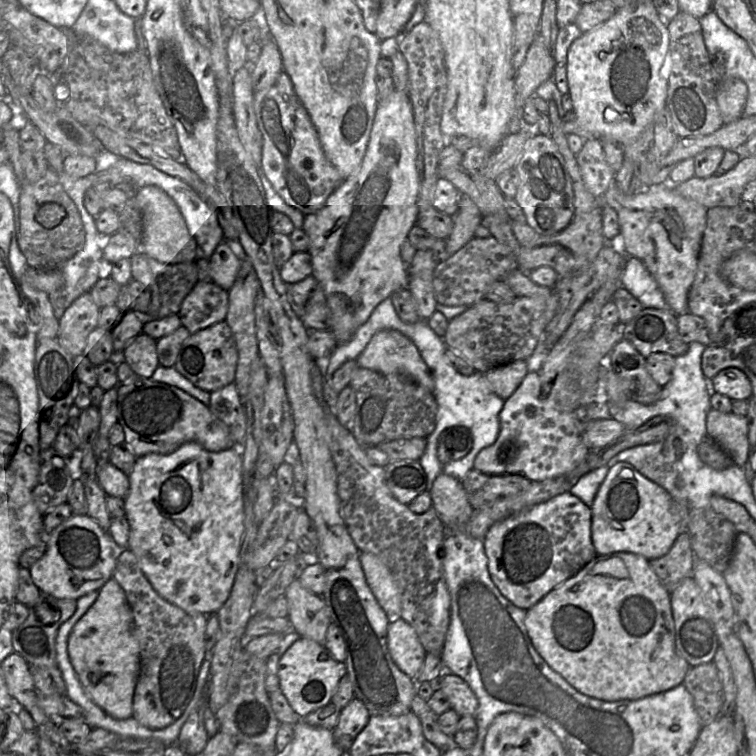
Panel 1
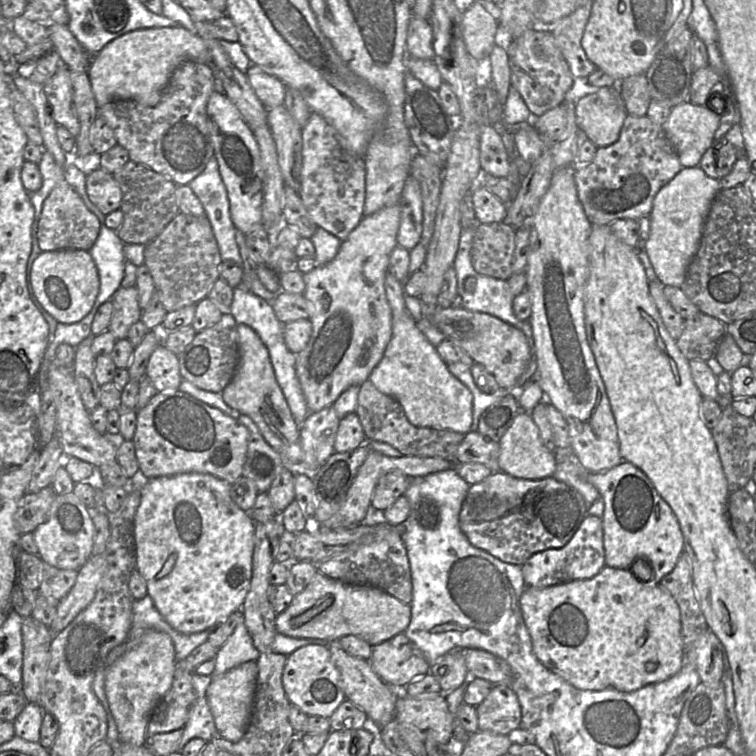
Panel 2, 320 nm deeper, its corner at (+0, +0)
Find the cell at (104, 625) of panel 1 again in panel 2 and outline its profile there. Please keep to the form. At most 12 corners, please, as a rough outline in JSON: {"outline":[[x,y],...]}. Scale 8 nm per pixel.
{"outline":[[149,629],[106,667],[121,743],[144,745],[172,686],[170,635]]}

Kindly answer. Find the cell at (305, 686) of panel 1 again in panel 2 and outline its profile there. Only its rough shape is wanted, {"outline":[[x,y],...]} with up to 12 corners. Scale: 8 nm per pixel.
{"outline":[[329,648],[288,655],[282,684],[290,703],[329,718],[346,699]]}

